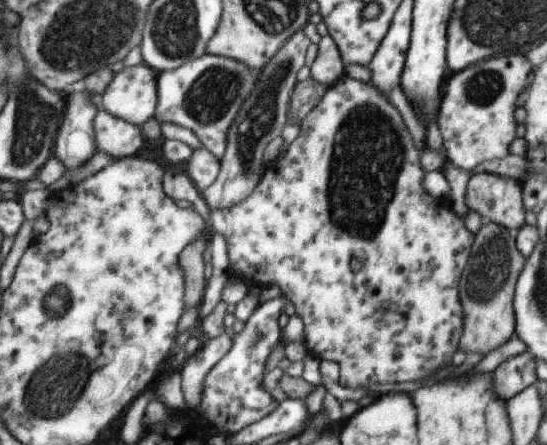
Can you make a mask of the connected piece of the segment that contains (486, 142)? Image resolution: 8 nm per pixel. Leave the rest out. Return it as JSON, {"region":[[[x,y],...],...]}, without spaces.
{"region":[[[516,52],[516,55],[500,55],[500,57],[491,57],[483,59],[482,63],[476,62],[471,66],[466,66],[463,70],[453,72],[450,74],[449,78],[445,82],[445,90],[443,95],[443,101],[440,103],[438,115],[437,115],[437,124],[440,127],[443,145],[445,149],[445,155],[447,160],[451,163],[454,163],[456,167],[464,169],[464,171],[471,172],[471,169],[478,165],[481,161],[492,161],[492,160],[501,160],[502,157],[508,155],[508,145],[510,141],[514,139],[514,127],[516,127],[516,121],[514,121],[514,109],[516,109],[516,97],[518,93],[524,89],[524,81],[530,73],[530,62],[526,55]]]}

